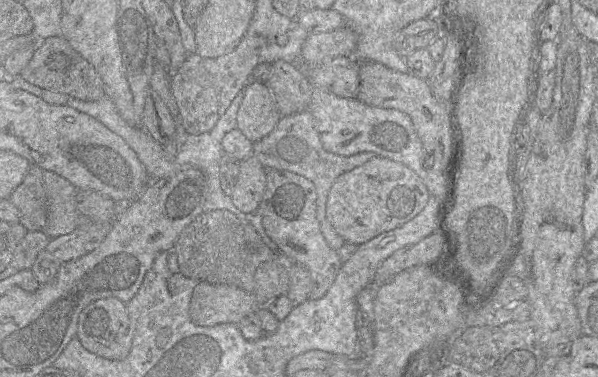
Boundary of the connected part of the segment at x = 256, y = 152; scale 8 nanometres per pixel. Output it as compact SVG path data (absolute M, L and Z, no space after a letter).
M309 109L282 116L274 130L258 142L253 143L253 155L267 169L284 170L301 175L309 179L315 186L317 192L317 210L321 233L327 244L338 251L345 243L339 236L326 217L327 198L334 181L343 173L350 171L376 155L372 152L361 152L352 156L340 156L326 151L321 143L319 133L316 129L315 120Z

